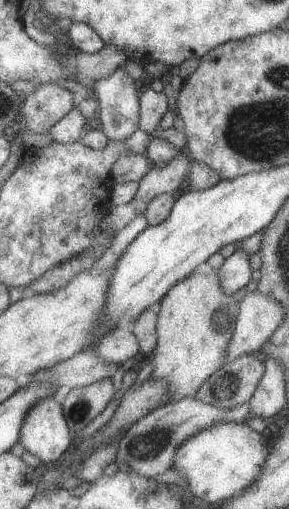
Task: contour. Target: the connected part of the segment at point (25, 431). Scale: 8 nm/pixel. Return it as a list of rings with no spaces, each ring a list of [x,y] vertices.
[[[55,396],[41,400],[33,406],[21,428],[21,444],[48,466],[59,464],[71,444],[76,444],[63,405]]]

